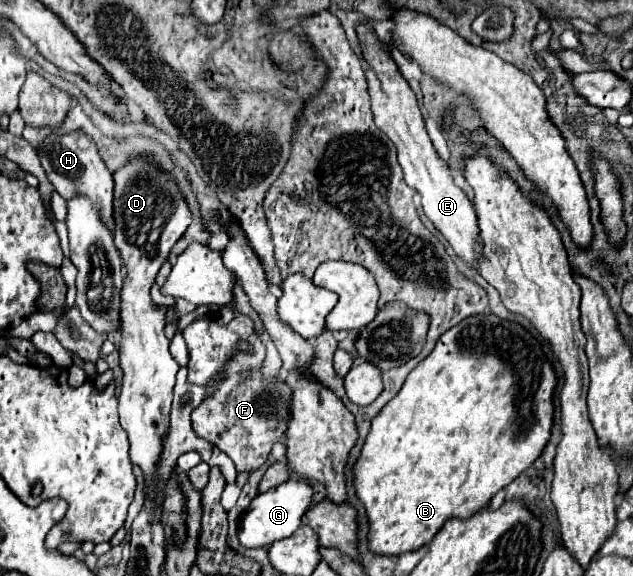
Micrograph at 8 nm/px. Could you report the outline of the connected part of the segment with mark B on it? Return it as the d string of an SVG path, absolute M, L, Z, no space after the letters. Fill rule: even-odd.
M477 314L477 316L465 318L463 322L459 322L451 330L447 330L437 340L437 346L433 348L433 352L409 372L409 376L405 378L397 396L393 396L393 400L389 400L387 406L373 418L369 436L365 438L361 454L353 466L355 494L363 502L365 512L367 512L367 522L369 522L369 534L367 534L369 550L377 556L399 556L405 552L415 552L415 550L423 548L425 544L429 544L447 520L471 518L475 512L487 508L493 494L497 494L513 478L517 478L521 472L525 472L533 464L533 460L537 460L537 456L543 452L543 448L549 440L549 428L551 428L551 418L553 418L551 396L553 396L555 384L557 384L557 378L543 352L543 346L523 326L501 320L493 314L487 314L487 316Z

